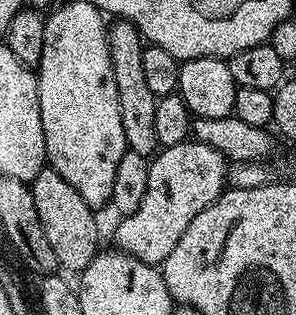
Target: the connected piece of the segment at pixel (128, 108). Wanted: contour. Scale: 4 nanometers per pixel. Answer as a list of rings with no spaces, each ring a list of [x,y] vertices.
[[[117,21],[108,28],[111,69],[115,73],[115,89],[119,93],[119,117],[123,117],[123,137],[125,146],[130,151],[146,157],[158,150],[159,144],[155,133],[155,111],[158,98],[151,93],[143,73],[143,55],[146,44],[135,29],[135,25]]]

